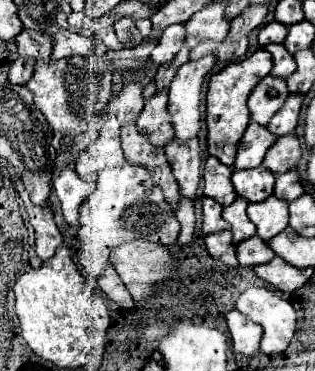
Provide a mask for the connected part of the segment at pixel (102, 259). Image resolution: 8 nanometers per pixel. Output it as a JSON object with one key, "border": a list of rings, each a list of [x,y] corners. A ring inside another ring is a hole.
{"border":[[[128,161],[122,167],[104,169],[98,175],[98,185],[80,207],[80,229],[78,229],[78,261],[88,271],[92,279],[98,279],[108,267],[108,257],[112,249],[128,241],[152,241],[164,247],[176,243],[180,225],[174,217],[174,211],[164,201],[160,187],[156,187],[144,167],[134,167]]]}

